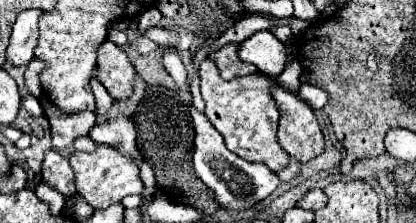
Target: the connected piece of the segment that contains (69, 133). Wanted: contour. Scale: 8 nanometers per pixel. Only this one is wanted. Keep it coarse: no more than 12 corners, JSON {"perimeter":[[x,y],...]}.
{"perimeter":[[50,101],[50,123],[52,149],[74,151],[74,139],[88,135],[94,111],[60,115]]}

